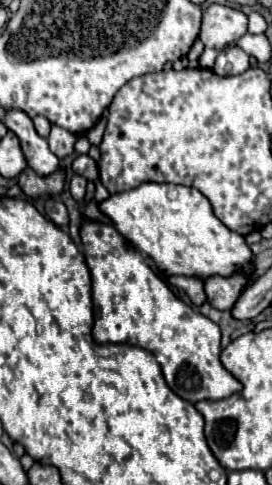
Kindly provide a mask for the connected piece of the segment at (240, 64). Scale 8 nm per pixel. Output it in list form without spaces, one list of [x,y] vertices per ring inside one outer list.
[[[231,46],[219,52],[213,72],[219,76],[237,76],[247,68],[249,68],[249,56],[239,46]]]

